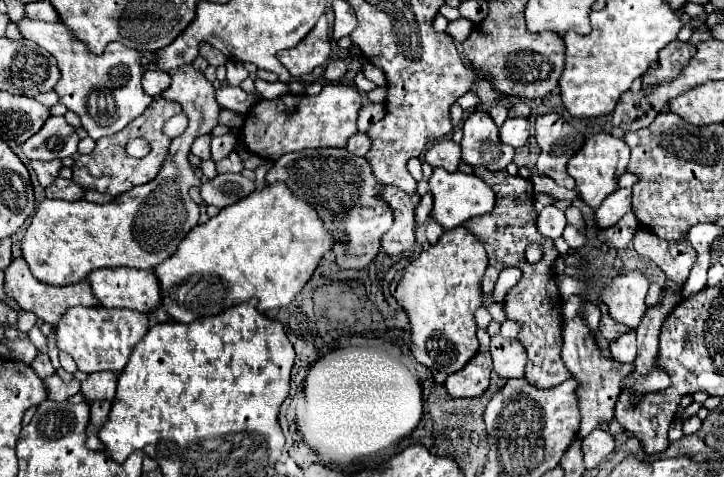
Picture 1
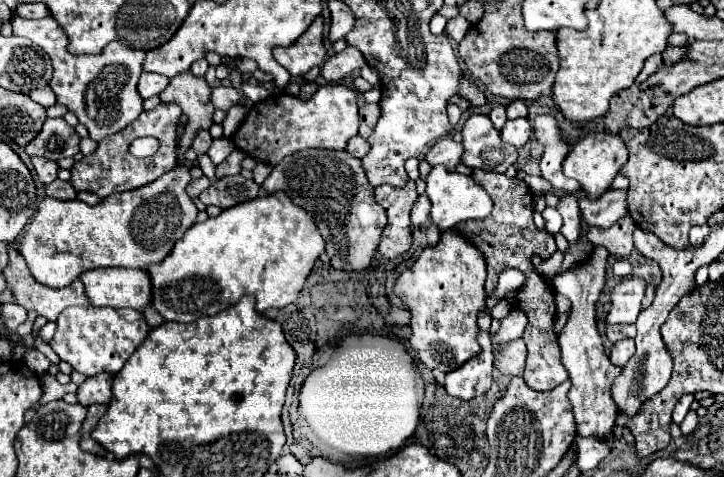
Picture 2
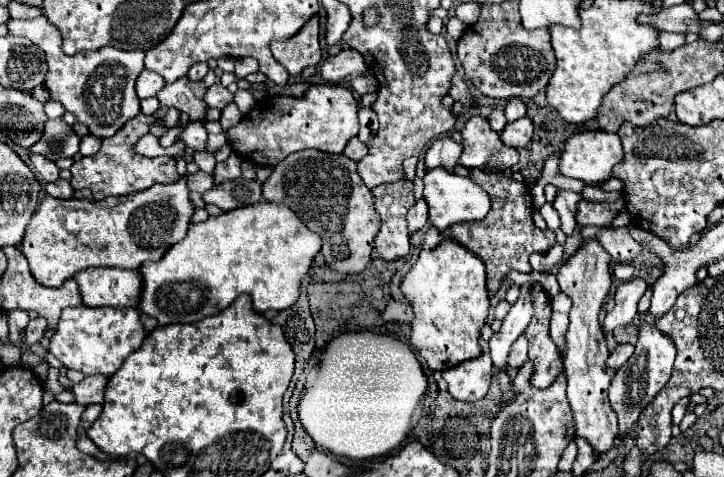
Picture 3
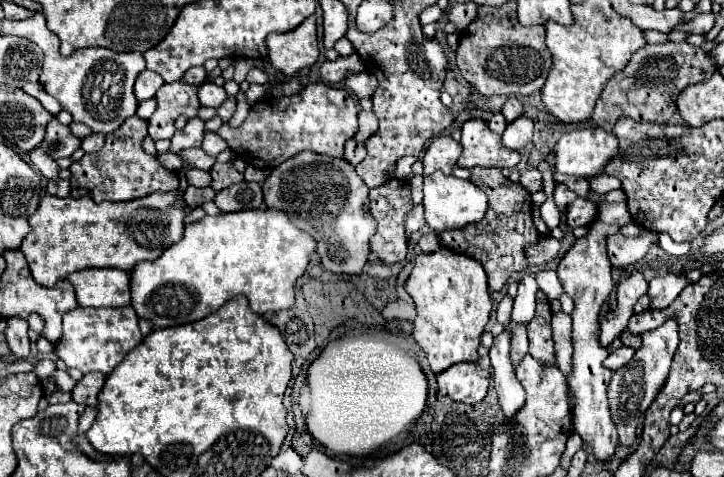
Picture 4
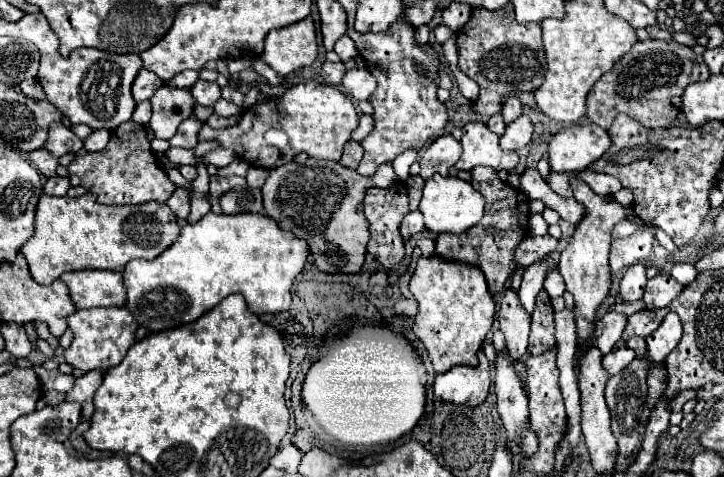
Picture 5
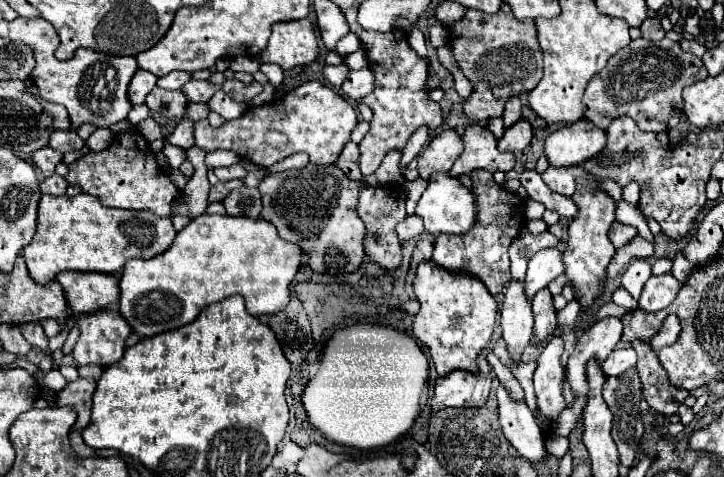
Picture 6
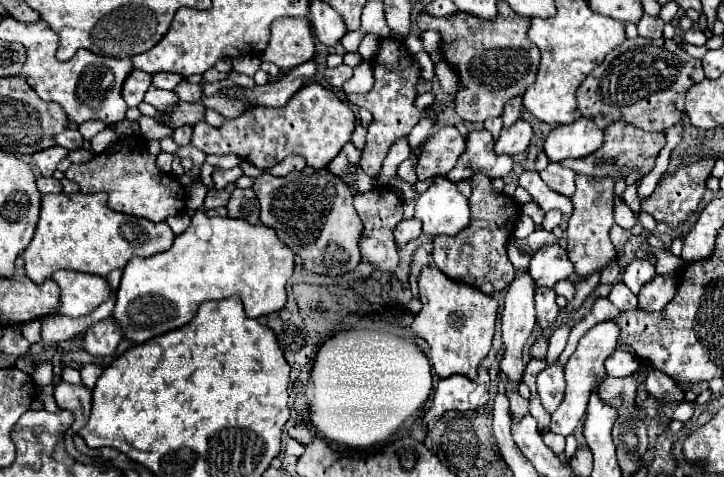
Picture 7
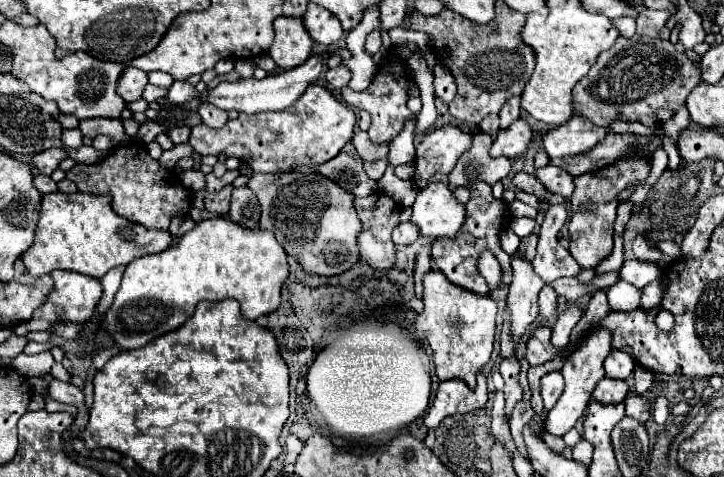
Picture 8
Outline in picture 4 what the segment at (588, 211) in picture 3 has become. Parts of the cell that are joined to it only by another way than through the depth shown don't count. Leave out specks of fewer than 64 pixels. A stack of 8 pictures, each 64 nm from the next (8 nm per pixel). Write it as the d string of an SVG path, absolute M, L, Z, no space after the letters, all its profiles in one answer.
M576 198L572 204L568 204L568 216L566 216L568 226L572 226L572 228L586 226L594 218L596 218L596 206L590 204L590 200Z

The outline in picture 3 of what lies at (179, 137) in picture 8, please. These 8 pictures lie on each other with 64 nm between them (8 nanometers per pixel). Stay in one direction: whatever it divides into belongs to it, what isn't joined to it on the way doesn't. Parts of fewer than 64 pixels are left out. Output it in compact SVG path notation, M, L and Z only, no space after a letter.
M200 120L188 122L188 126L182 132L182 142L192 150L204 150L206 138L208 138L208 132L204 130L204 124Z

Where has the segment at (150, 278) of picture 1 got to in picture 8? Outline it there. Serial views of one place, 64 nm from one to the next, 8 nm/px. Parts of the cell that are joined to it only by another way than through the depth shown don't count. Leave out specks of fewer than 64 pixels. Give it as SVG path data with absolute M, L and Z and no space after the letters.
M56 270L50 276L54 280L52 292L48 294L46 302L38 310L34 310L32 318L16 328L18 334L26 334L26 332L50 332L50 330L54 330L56 324L62 324L62 322L84 324L94 314L94 308L96 308L100 296L102 296L100 280L88 278L88 276L76 274L76 272L64 272L64 270Z

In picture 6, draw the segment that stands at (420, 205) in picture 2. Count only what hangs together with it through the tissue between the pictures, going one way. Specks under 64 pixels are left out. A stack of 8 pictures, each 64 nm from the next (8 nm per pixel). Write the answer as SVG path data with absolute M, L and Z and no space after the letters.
M406 216L406 218L396 226L396 232L398 232L398 240L400 240L400 242L406 242L406 240L412 240L412 238L420 236L420 234L424 232L420 216Z

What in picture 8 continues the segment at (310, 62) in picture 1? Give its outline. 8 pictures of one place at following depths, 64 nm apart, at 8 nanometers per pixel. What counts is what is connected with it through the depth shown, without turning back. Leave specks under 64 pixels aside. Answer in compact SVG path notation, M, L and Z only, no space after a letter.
M276 18L274 20L274 44L268 50L268 56L282 68L296 68L312 52L312 38L302 26L300 18Z

